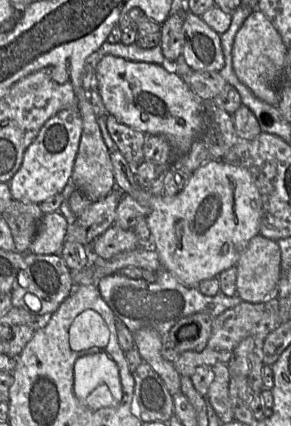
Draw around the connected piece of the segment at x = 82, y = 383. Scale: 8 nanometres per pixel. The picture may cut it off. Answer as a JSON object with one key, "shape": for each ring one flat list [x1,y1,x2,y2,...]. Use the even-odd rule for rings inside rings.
{"shape":[[104,350,80,356,76,360,74,393,89,409,120,404,123,392,119,369]]}

